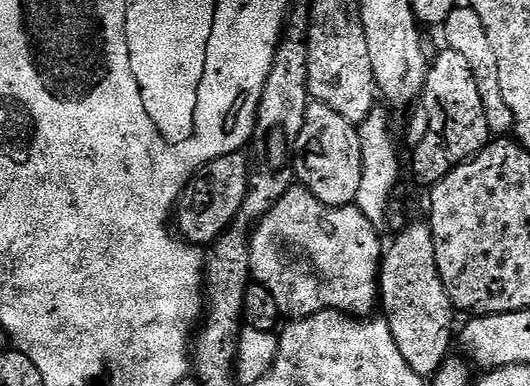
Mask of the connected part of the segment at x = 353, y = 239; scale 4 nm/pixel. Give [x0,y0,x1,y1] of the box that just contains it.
[248,185,382,320]

